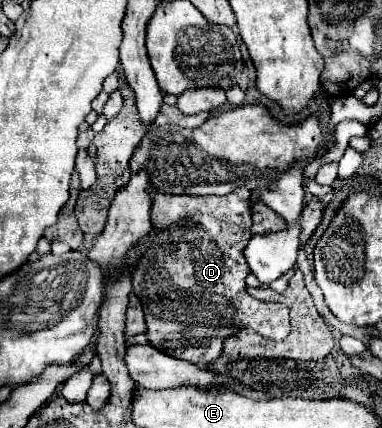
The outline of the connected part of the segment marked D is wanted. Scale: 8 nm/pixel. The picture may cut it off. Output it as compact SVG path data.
M236 189L230 195L152 195L152 227L166 227L174 235L176 255L166 255L164 251L148 251L140 259L140 267L132 275L132 289L142 301L146 315L146 337L152 347L164 351L170 357L190 361L194 365L208 365L216 361L222 353L222 343L238 329L254 329L266 339L282 341L290 333L288 307L284 303L266 303L250 297L246 293L246 275L250 267L242 255L248 239L252 237L250 227L250 191Z

